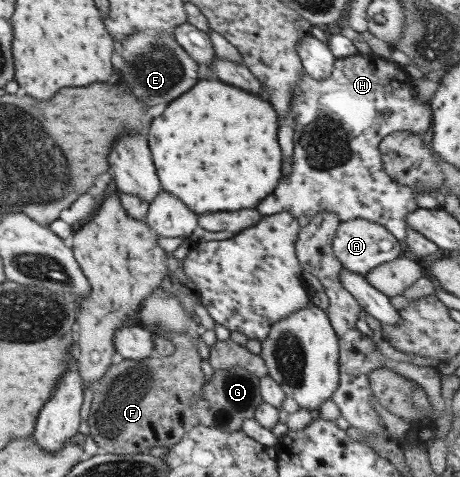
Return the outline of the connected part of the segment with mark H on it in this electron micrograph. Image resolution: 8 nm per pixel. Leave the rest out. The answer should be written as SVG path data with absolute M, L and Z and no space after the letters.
M372 52L365 55L360 53L352 56L345 56L344 58L337 58L335 60L332 72L323 79L315 79L311 77L306 71L302 71L295 84L295 89L291 94L291 112L293 112L293 162L291 162L291 170L286 172L278 182L277 187L271 195L263 198L255 209L264 217L273 215L279 212L289 212L297 219L304 215L308 218L316 217L318 213L330 211L339 218L340 222L353 221L354 219L362 219L370 222L377 222L379 225L384 225L399 241L404 241L407 235L407 226L405 223L406 213L414 210L417 206L417 196L420 193L430 193L431 190L427 187L406 187L401 183L396 183L385 171L379 144L382 139L388 134L396 131L410 131L414 134L423 134L428 130L428 127L433 122L433 112L431 111L430 103L426 102L424 98L417 98L413 94L413 79L408 76L404 68L398 63L391 61L389 58L384 59Z

